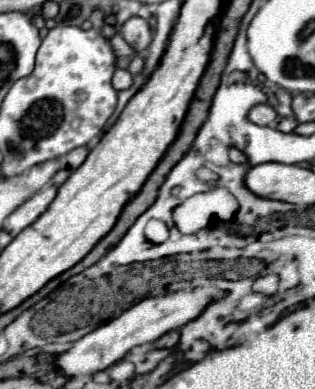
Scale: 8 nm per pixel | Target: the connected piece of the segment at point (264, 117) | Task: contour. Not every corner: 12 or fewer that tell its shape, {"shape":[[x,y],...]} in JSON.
{"shape":[[255,105],[249,111],[249,121],[271,125],[277,113],[269,105]]}

